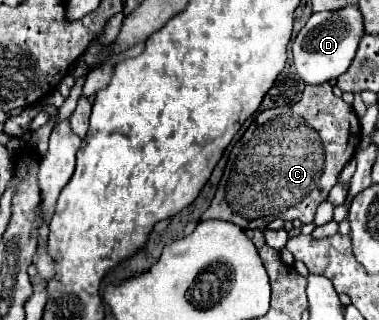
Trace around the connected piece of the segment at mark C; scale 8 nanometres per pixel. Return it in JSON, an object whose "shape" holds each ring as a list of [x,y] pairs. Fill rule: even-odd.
{"shape":[[[321,83],[321,85],[315,85],[315,87],[307,85],[305,91],[303,91],[301,101],[295,103],[293,107],[275,107],[275,109],[267,109],[267,111],[257,113],[257,115],[251,119],[251,123],[249,123],[249,127],[245,129],[245,133],[241,135],[241,139],[233,145],[231,155],[229,155],[229,161],[227,161],[227,167],[225,167],[225,173],[223,173],[221,183],[219,183],[219,187],[217,187],[217,193],[215,193],[215,197],[213,197],[213,201],[211,201],[211,205],[209,205],[209,209],[201,215],[201,219],[205,219],[205,221],[207,221],[207,219],[231,221],[231,223],[239,225],[241,229],[265,229],[267,223],[271,223],[273,219],[283,219],[283,221],[301,219],[301,223],[313,223],[315,211],[317,211],[317,207],[327,199],[329,191],[331,191],[333,185],[337,183],[339,171],[345,167],[345,163],[349,163],[349,161],[353,159],[355,149],[357,149],[357,143],[359,143],[359,137],[361,137],[359,133],[361,133],[361,125],[359,125],[359,119],[357,119],[353,107],[347,105],[343,99],[335,97],[329,83]]]}

